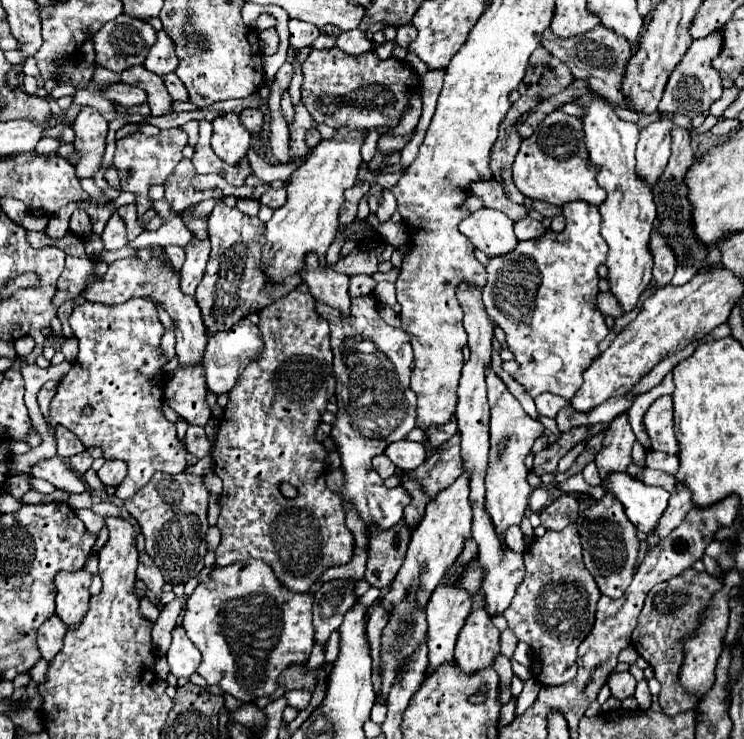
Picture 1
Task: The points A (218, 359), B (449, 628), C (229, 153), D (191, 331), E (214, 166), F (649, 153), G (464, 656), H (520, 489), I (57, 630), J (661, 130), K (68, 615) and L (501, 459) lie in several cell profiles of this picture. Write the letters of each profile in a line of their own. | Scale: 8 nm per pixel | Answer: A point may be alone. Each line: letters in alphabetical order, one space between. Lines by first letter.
A
B
C
D
E
F J
G
H L
I
K

